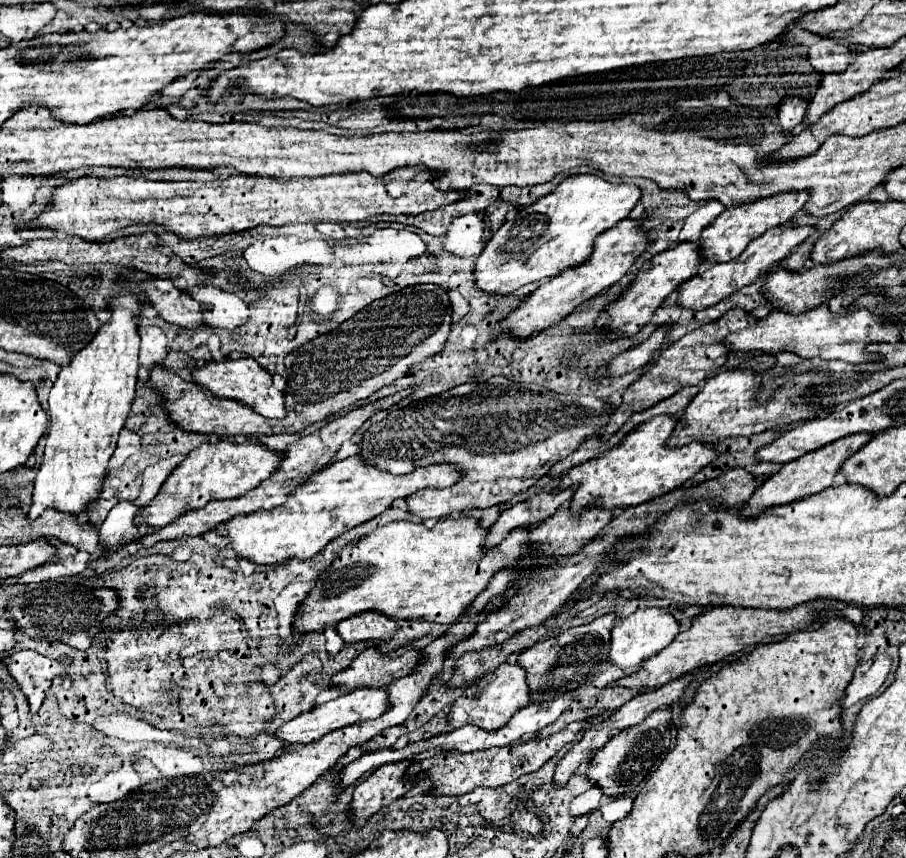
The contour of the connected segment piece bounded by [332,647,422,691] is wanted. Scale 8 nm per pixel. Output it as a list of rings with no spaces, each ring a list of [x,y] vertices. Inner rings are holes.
[[[408,647],[396,659],[376,649],[362,651],[348,669],[338,671],[332,677],[334,687],[342,687],[344,691],[354,691],[356,687],[388,687],[392,681],[406,677],[420,663],[422,651]]]

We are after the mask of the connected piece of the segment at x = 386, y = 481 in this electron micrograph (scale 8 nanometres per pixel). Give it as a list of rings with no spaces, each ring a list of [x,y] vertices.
[[[354,455],[314,473],[302,487],[296,487],[296,491],[288,495],[282,507],[238,515],[228,521],[228,539],[232,541],[232,549],[238,557],[250,559],[258,565],[278,565],[292,557],[304,561],[320,553],[332,539],[384,513],[392,501],[404,499],[426,487],[452,487],[460,481],[460,477],[460,467],[446,463],[418,467],[408,475],[392,475],[388,471],[380,471],[374,465],[366,465],[360,455]]]

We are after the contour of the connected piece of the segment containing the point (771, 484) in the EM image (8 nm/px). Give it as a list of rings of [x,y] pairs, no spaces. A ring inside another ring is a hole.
[[[852,435],[852,437],[844,437],[844,439],[838,439],[836,443],[830,443],[828,447],[822,447],[820,451],[812,451],[808,455],[804,455],[802,459],[796,459],[796,461],[790,461],[786,465],[782,465],[782,469],[778,473],[774,473],[772,477],[768,477],[756,491],[754,495],[750,497],[748,503],[744,503],[740,507],[740,513],[744,517],[756,517],[760,515],[764,509],[768,507],[774,507],[774,505],[788,505],[788,503],[794,503],[794,501],[800,501],[808,495],[814,495],[814,493],[820,493],[828,487],[832,487],[834,483],[834,475],[840,471],[842,463],[852,457],[862,445],[866,445],[868,441],[872,439],[872,435]]]

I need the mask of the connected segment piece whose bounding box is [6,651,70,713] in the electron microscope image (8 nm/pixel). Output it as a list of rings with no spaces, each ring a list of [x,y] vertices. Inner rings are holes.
[[[16,651],[6,659],[6,665],[10,675],[18,681],[20,689],[28,697],[30,711],[38,713],[44,701],[44,693],[52,685],[52,679],[62,675],[70,663],[52,661],[36,651]]]

